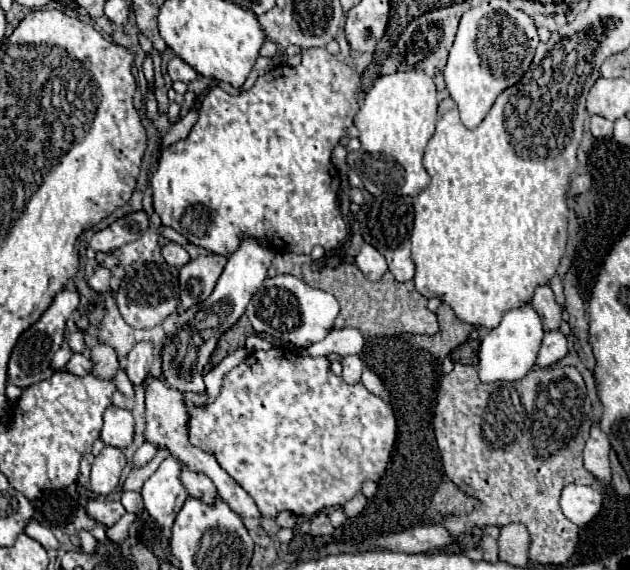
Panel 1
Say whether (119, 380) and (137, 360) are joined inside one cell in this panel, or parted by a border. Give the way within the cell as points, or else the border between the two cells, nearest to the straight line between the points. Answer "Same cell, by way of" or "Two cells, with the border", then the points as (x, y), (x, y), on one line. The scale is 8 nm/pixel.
Two cells, with the border (125, 371), (127, 373), (128, 379), (136, 388)

